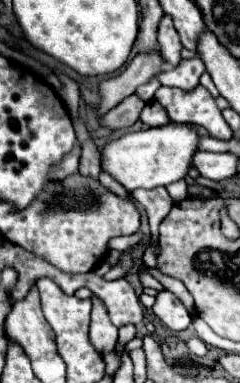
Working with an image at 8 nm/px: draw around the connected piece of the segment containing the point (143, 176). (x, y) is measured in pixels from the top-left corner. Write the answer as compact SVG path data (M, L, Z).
M170 124L164 128L148 128L140 132L130 132L106 144L102 152L102 166L126 190L168 186L188 176L190 168L194 166L192 158L198 150L198 140L200 140L200 134L196 132L196 128L188 124Z

